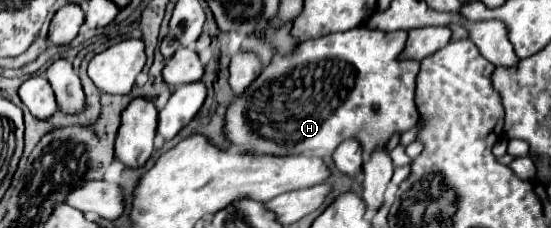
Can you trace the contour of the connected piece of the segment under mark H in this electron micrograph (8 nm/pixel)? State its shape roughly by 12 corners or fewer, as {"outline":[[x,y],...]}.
{"outline":[[406,31],[300,43],[232,99],[258,155],[368,157],[416,125]]}

